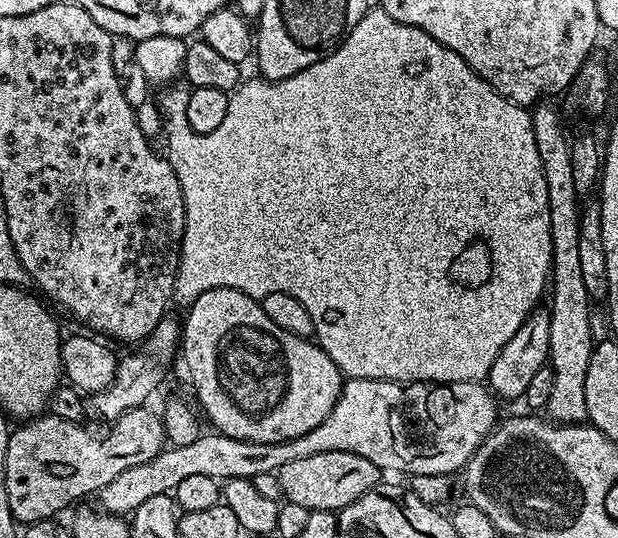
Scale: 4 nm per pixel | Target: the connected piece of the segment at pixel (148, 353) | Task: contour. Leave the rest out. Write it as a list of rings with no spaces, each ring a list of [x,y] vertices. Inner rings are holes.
[[[167,316],[160,320],[160,324],[156,324],[156,328],[150,333],[144,341],[137,347],[135,354],[122,354],[118,360],[118,368],[116,376],[112,380],[112,384],[108,384],[106,390],[100,391],[98,394],[91,394],[88,398],[89,413],[94,413],[96,417],[103,418],[106,424],[112,424],[120,416],[124,416],[124,412],[132,412],[136,408],[146,406],[149,403],[149,398],[153,396],[158,390],[158,385],[166,378],[166,369],[173,364],[174,358],[176,362],[176,355],[180,350],[180,343],[182,340],[182,327],[179,319],[174,319],[173,316]]]

